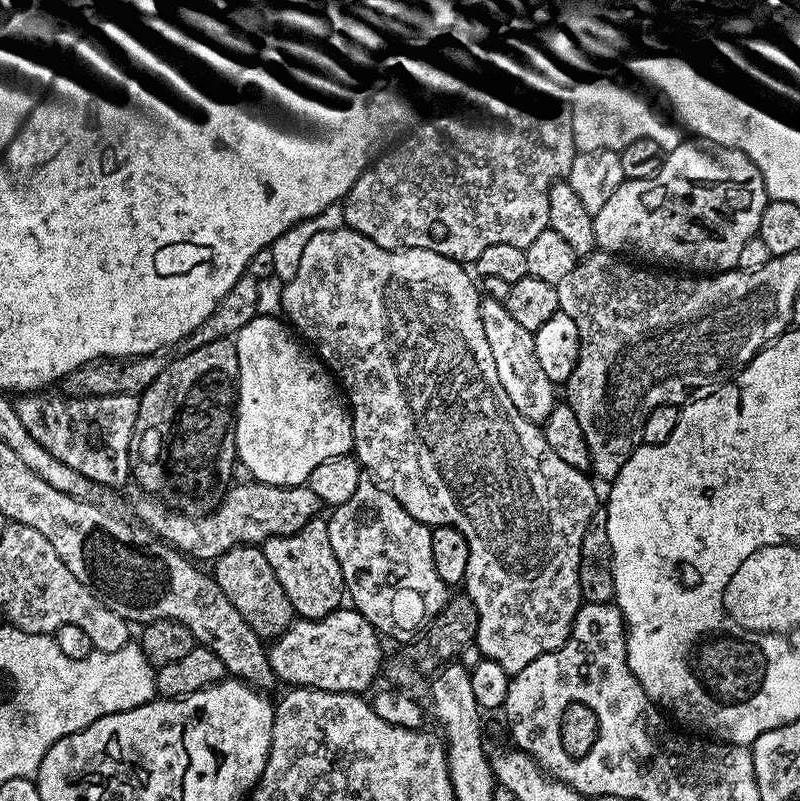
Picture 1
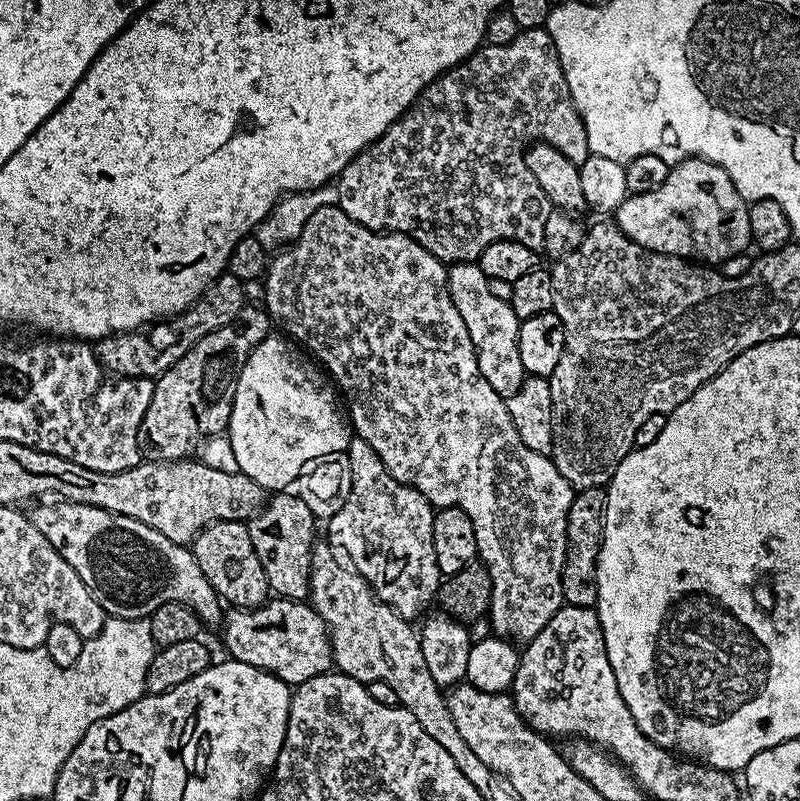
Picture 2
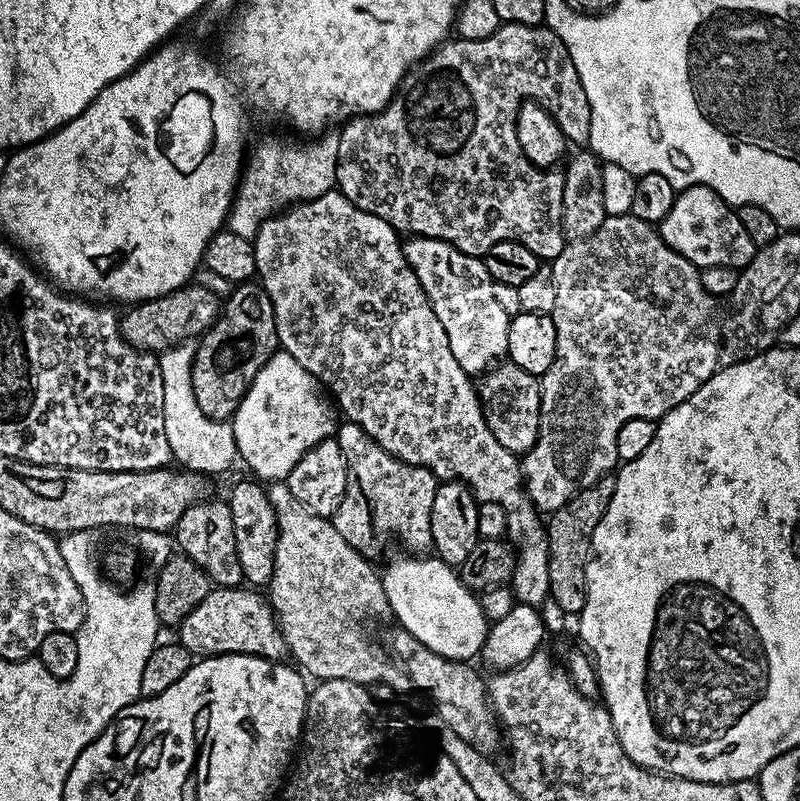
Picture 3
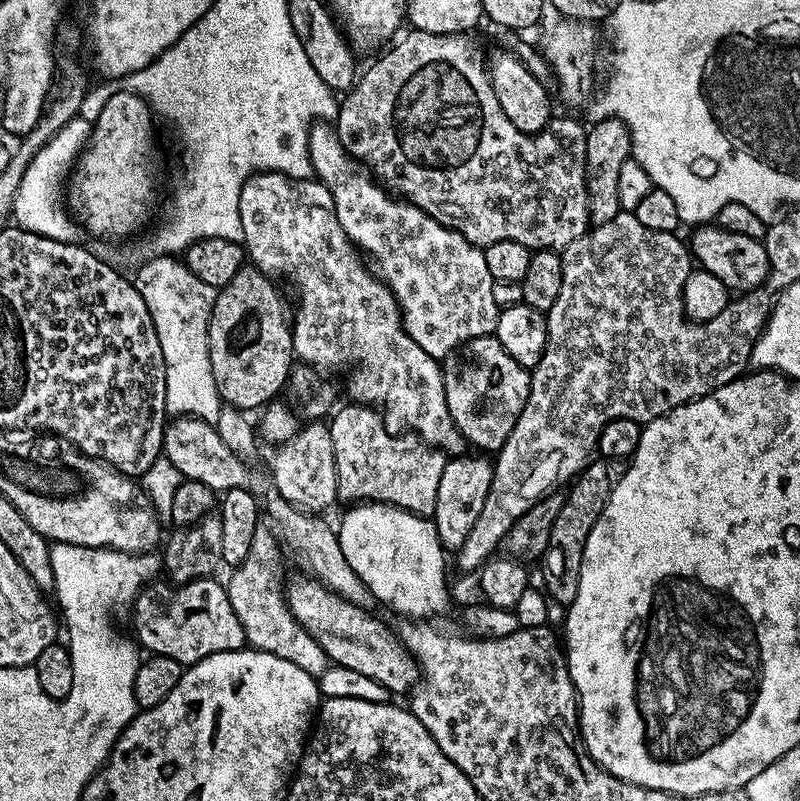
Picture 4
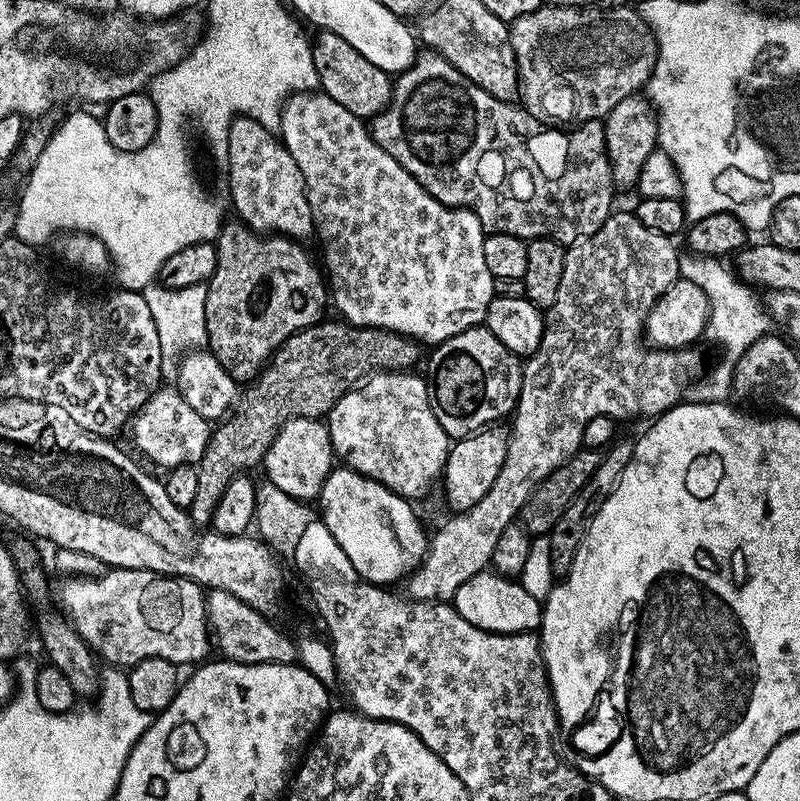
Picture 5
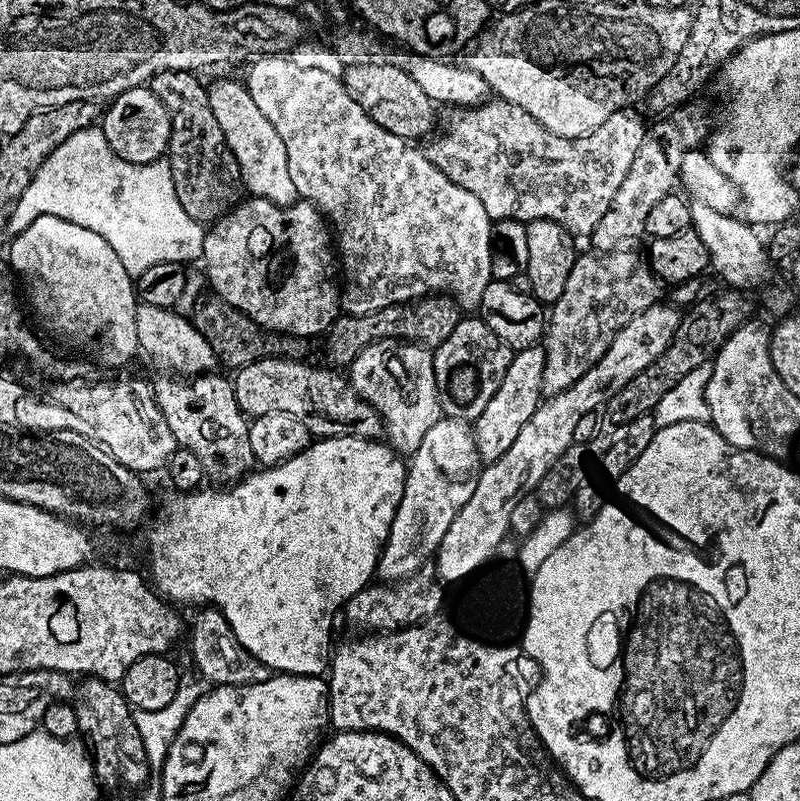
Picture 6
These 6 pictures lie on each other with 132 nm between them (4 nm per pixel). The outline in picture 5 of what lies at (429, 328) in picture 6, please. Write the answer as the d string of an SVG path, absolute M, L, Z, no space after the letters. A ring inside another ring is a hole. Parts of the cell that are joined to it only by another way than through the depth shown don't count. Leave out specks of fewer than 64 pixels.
M317 322L300 332L290 336L272 354L271 360L264 365L259 376L247 385L248 388L239 393L234 410L229 411L223 420L211 429L204 457L198 462L198 491L194 493L194 502L186 509L189 519L197 526L208 526L212 523L212 515L218 506L218 498L222 490L237 474L247 473L261 463L274 438L285 422L293 418L327 417L328 411L346 393L357 387L368 375L377 371L405 371L415 367L420 358L421 345L397 332L385 328L361 328L358 324L338 322Z

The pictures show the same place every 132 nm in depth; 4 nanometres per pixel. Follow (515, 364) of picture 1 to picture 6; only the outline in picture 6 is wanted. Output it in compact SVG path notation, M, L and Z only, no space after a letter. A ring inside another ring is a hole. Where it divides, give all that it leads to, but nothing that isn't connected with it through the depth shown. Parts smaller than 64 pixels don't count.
M277 54L275 56L262 56L247 65L248 80L246 87L250 98L254 98L258 110L278 130L282 137L282 143L286 146L286 163L290 166L290 179L294 182L294 190L297 197L307 200L319 210L320 215L328 221L331 231L334 233L334 244L338 249L338 268L344 271L342 276L342 287L339 289L341 309L349 316L361 316L382 310L391 304L407 304L415 302L429 294L443 294L451 298L457 309L472 308L479 309L482 294L486 294L486 286L493 283L492 267L490 266L490 234L494 221L486 214L486 206L470 190L462 190L442 170L438 170L425 158L423 151L414 147L409 141L402 137L396 137L389 130L384 130L374 119L367 116L358 104L347 92L343 79L334 74L328 74L323 70L307 69L294 64L287 55Z

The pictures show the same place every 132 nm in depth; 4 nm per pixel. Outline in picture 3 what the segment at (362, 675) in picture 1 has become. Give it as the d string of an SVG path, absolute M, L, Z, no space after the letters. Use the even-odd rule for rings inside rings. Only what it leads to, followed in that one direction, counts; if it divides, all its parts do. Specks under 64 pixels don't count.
M244 586L213 587L206 598L178 626L178 643L200 658L209 656L260 656L264 660L280 662L285 659L284 636L276 623L272 605L256 590Z

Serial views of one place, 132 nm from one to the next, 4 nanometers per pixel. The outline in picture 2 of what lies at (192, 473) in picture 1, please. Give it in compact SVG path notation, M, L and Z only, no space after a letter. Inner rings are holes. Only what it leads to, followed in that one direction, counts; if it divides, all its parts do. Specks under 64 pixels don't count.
M245 306L239 318L230 326L222 326L214 334L206 334L202 342L198 342L170 370L166 370L161 376L155 377L154 394L150 398L150 406L146 406L146 414L142 418L140 435L145 449L157 452L159 459L164 462L183 460L191 457L197 451L198 445L205 438L221 435L227 429L232 413L232 403L236 393L236 383L240 377L240 371L250 354L258 346L258 342L265 340L273 331L274 321L268 315L268 309L263 306Z

